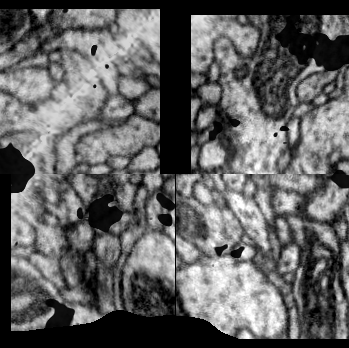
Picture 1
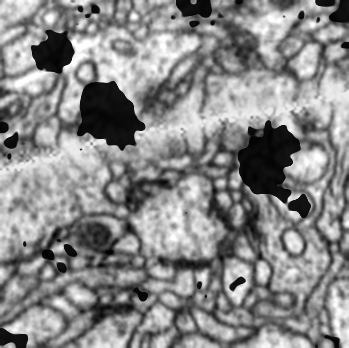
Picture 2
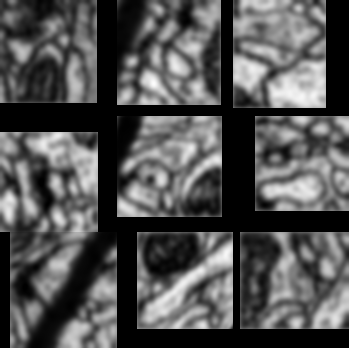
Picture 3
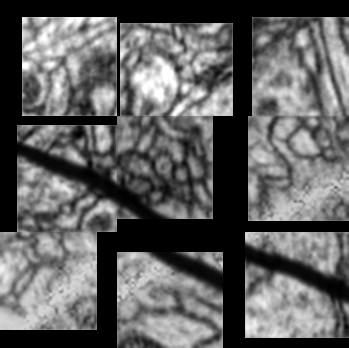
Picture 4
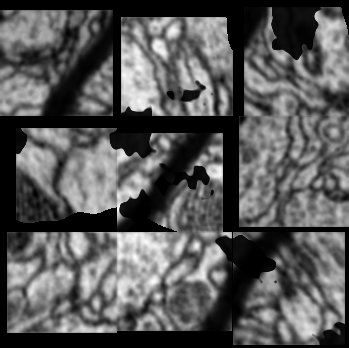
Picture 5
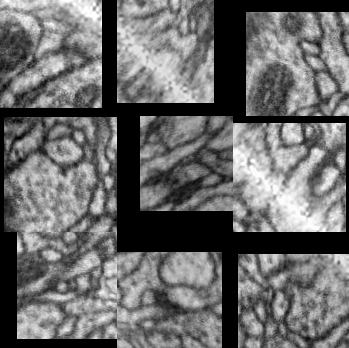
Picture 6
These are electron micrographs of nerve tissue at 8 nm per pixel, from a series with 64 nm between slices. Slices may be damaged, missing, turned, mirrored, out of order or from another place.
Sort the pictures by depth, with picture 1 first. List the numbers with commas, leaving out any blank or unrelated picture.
1, 3, 6, 4, 5, 2

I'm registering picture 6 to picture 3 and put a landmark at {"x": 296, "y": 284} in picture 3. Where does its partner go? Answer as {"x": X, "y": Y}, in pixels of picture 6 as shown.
{"x": 317, "y": 93}

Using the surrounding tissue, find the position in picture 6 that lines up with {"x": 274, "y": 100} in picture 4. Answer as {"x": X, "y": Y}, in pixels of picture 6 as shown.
{"x": 276, "y": 81}

